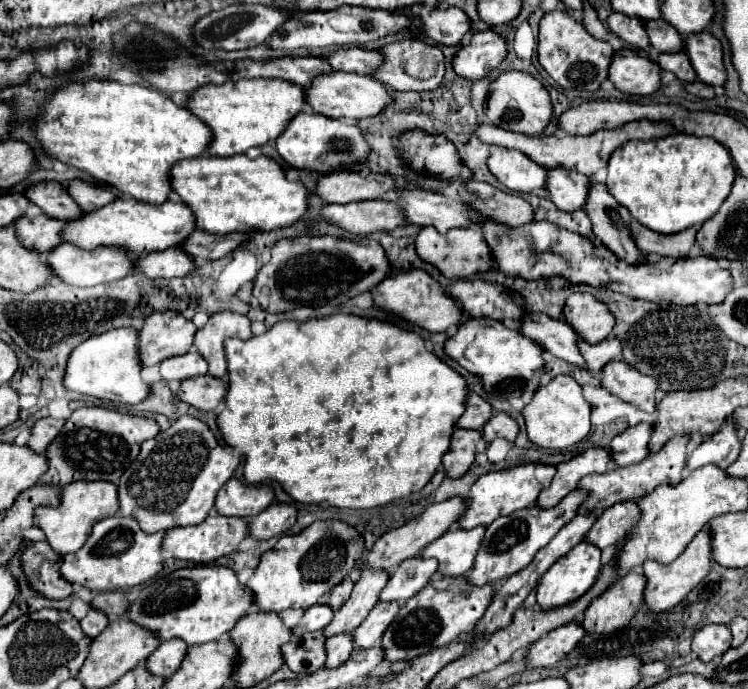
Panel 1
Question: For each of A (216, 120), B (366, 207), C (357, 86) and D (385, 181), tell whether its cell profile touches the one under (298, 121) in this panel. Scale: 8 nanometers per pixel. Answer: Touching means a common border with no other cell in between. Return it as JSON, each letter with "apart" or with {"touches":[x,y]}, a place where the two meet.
{"A":{"touches":[287,124]},"B":"apart","C":{"touches":[321,114]},"D":{"touches":[334,170]}}

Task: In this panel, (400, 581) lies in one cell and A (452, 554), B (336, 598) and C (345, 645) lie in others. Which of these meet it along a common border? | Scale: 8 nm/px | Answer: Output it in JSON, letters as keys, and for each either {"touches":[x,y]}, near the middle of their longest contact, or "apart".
{"A":{"touches":[433,559]},"B":"apart","C":"apart"}

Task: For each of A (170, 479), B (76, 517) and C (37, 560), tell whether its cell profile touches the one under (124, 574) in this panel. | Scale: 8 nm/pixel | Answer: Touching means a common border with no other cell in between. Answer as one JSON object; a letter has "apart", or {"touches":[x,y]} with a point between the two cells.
{"A":{"touches":[141,525]},"B":{"touches":[90,534]},"C":{"touches":[62,574]}}

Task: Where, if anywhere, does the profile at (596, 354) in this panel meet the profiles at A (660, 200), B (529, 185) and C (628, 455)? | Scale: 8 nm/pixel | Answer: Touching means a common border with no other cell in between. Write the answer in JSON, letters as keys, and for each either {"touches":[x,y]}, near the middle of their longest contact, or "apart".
{"A":"apart","B":"apart","C":"apart"}

